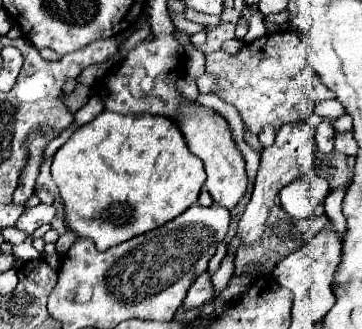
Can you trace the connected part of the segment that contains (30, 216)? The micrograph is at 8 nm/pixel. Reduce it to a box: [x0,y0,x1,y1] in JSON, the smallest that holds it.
[16,204,56,234]

